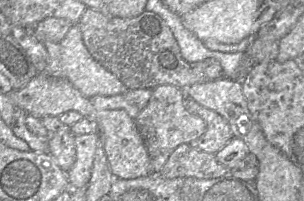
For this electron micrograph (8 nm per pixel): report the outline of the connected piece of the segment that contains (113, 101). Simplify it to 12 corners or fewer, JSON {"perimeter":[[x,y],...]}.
{"perimeter":[[152,89],[88,98],[95,110],[124,110],[136,119]]}

